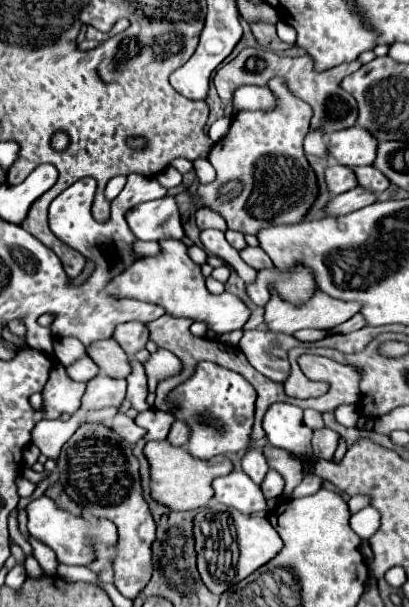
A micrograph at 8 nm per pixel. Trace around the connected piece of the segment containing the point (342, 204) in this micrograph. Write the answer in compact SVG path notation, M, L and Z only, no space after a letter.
M351 189L347 193L341 193L337 197L331 199L331 203L327 205L327 213L329 215L345 215L345 213L351 213L351 211L357 211L361 207L367 207L371 203L377 201L377 195L369 189Z

